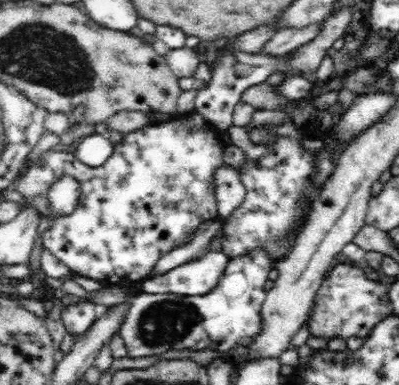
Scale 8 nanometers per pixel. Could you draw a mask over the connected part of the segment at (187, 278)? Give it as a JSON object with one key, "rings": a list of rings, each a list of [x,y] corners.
{"rings":[[[211,250],[201,260],[183,264],[175,270],[152,277],[145,282],[149,294],[171,292],[182,296],[203,297],[218,286],[220,278],[227,272],[226,266],[230,258],[220,250]]]}

